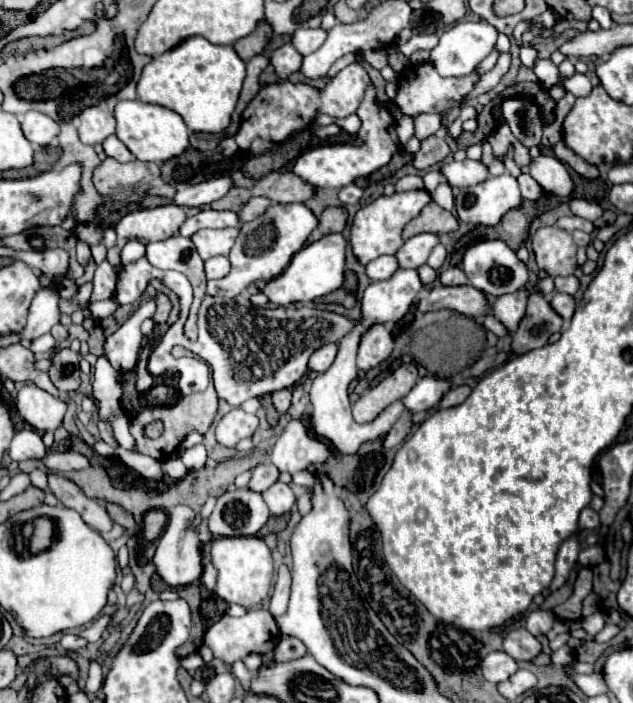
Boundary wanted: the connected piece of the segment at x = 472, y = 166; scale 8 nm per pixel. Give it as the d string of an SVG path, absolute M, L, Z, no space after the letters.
M464 159L464 161L446 161L440 167L440 173L446 177L448 185L452 187L470 187L476 183L482 183L488 177L488 169L486 165L482 165L480 161L472 161L472 159Z

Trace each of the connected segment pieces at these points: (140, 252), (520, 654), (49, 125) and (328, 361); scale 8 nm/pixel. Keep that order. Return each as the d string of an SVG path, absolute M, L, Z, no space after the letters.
M128 241L122 249L122 263L128 265L132 261L138 261L140 257L144 257L144 243L142 241Z
M524 627L508 631L504 637L504 651L520 661L530 661L540 653L540 643L534 635L530 635Z
M28 111L20 117L20 125L22 125L22 131L24 131L24 137L32 143L32 145L50 145L58 133L60 133L60 125L50 119L48 115L44 113L38 113L38 111Z
M336 343L322 345L322 349L316 349L316 351L312 353L308 367L310 367L312 371L316 371L316 373L324 373L324 371L332 365L332 361L334 361L334 357L336 357L336 351L338 351L338 345L336 345Z

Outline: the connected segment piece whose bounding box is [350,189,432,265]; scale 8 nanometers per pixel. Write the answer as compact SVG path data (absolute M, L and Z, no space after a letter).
M426 189L418 191L404 191L404 193L394 193L394 195L380 195L372 203L360 207L352 219L350 225L350 247L360 265L368 265L372 259L380 255L394 255L398 247L404 243L402 239L402 229L404 225L418 217L418 213L430 203L430 195Z

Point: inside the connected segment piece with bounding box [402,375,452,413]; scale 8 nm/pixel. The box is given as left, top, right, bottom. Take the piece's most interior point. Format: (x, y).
(426, 393)

